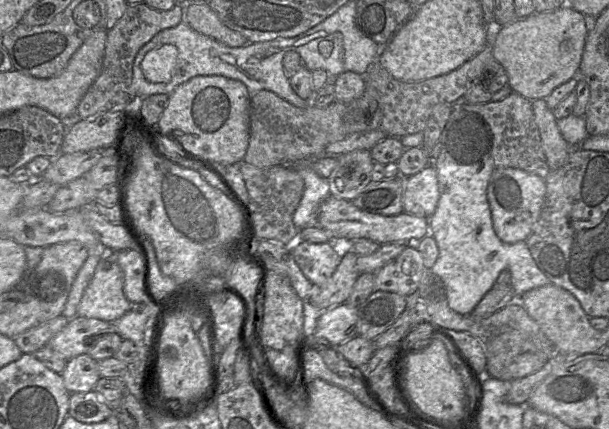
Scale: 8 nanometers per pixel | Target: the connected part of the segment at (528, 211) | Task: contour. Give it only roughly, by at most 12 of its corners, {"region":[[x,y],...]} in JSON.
{"region":[[494,168],[487,187],[493,229],[525,241],[543,207],[545,180]]}

